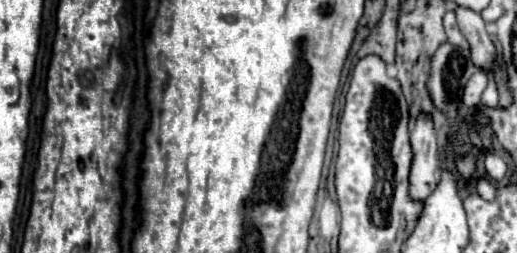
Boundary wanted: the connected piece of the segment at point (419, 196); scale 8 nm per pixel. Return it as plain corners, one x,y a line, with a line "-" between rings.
421,115
411,129
413,161
409,171
409,195
413,201
425,201
437,187
439,147
429,115

